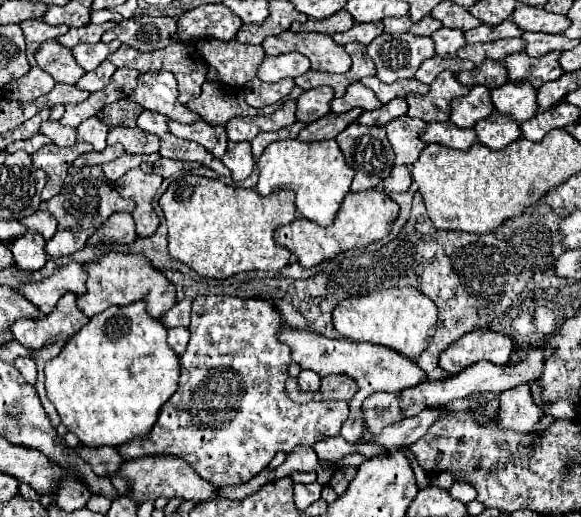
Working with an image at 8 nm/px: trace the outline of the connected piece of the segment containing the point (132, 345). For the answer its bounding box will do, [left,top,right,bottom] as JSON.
[46,302,178,448]

